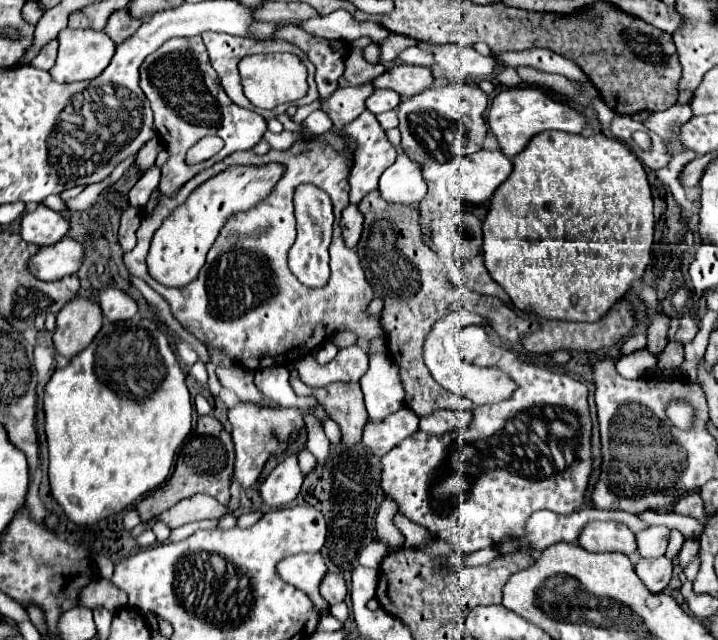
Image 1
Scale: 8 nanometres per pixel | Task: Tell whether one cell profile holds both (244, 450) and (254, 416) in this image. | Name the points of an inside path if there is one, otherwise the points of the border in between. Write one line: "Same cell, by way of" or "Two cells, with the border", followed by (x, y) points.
Same cell, by way of (247, 433)

